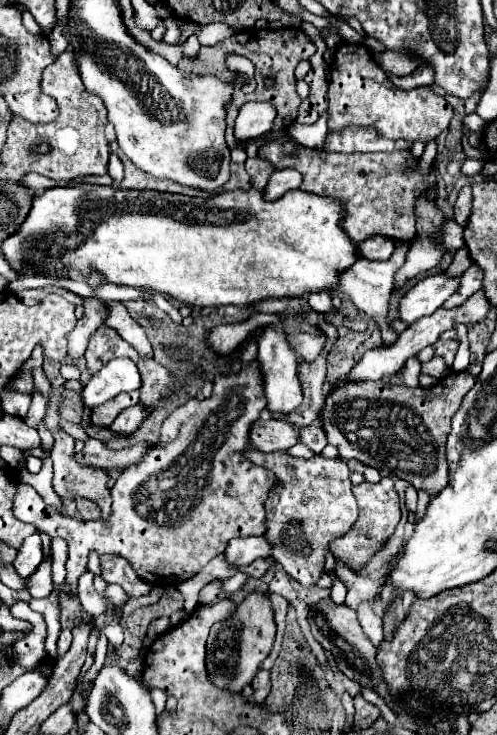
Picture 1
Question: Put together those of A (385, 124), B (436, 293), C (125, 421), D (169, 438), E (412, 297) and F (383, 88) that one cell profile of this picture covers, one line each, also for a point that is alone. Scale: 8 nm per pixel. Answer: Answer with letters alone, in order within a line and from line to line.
A F
B E
C
D

